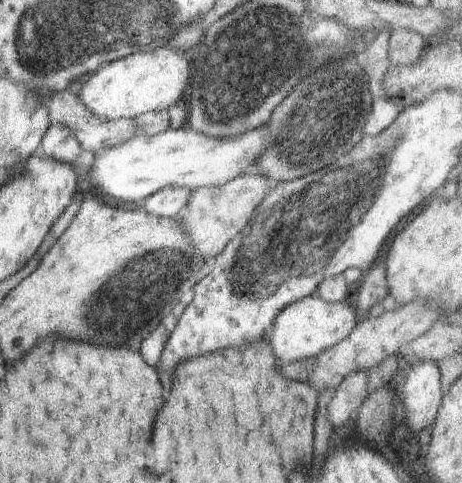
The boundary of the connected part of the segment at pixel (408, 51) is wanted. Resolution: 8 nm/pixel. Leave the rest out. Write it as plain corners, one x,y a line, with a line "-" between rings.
407,30
393,32
389,40
389,62
391,62
389,68
395,70
400,66
415,64
426,47
427,40
417,32
407,32

